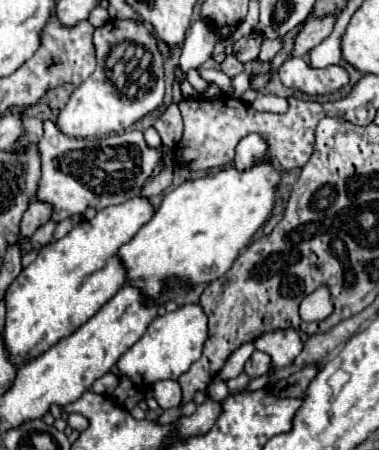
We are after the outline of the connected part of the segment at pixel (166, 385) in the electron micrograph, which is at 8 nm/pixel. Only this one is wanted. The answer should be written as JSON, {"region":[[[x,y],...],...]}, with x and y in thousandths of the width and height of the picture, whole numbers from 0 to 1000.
{"region":[[[427,847],[427,851],[406,851],[406,860],[385,869],[383,882],[404,882],[427,909],[449,909],[449,904],[475,900],[480,864],[470,847]]]}

